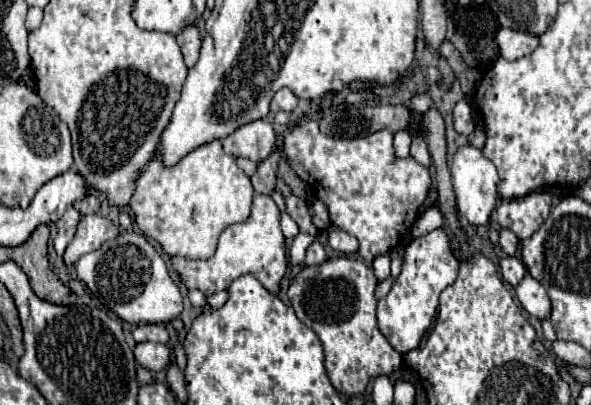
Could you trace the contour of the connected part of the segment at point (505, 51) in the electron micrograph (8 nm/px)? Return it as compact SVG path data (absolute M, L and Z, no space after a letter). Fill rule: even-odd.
M500 29L496 35L496 43L500 47L500 55L508 61L516 61L524 55L530 55L538 47L538 37L514 31L514 29Z

